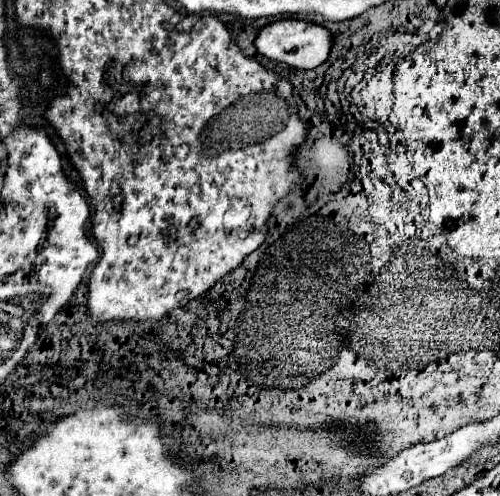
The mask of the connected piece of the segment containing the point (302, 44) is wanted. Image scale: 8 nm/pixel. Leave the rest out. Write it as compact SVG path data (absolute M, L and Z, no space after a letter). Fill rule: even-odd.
M297 19L275 21L263 27L255 39L255 45L261 55L279 63L287 63L291 67L299 67L299 69L315 69L323 61L327 61L333 43L335 41L333 41L331 31L327 31L323 25L311 23L311 21L297 21Z

